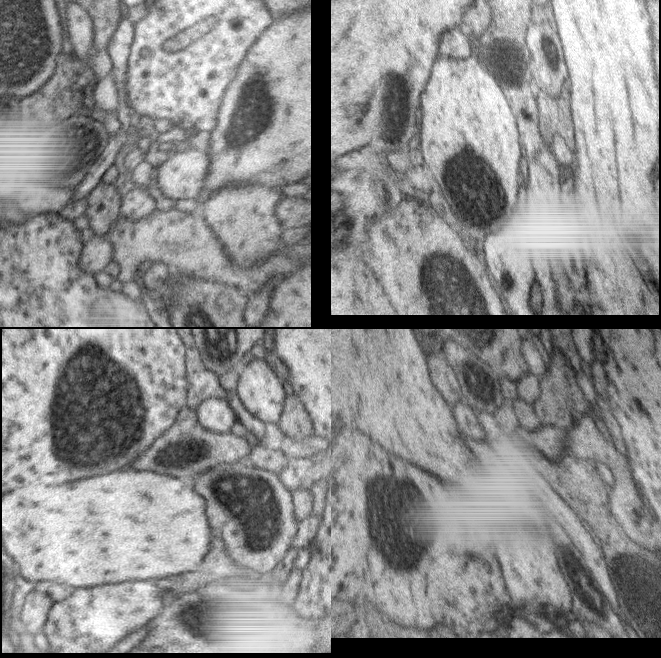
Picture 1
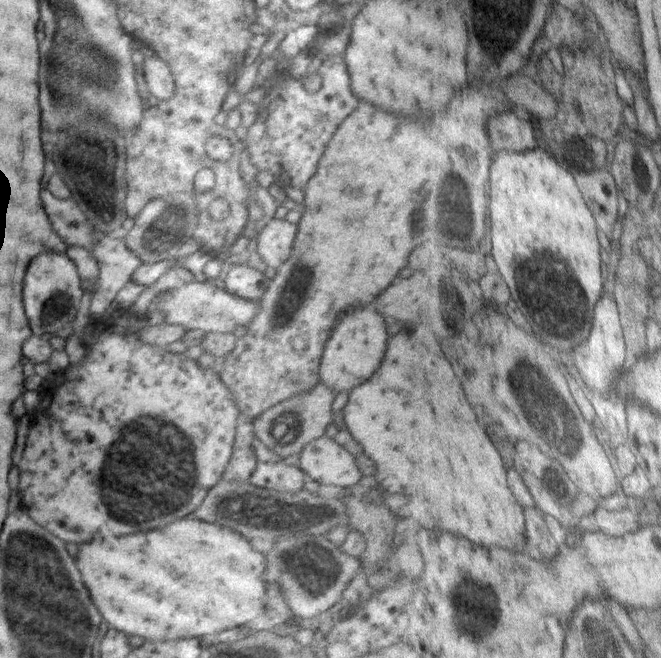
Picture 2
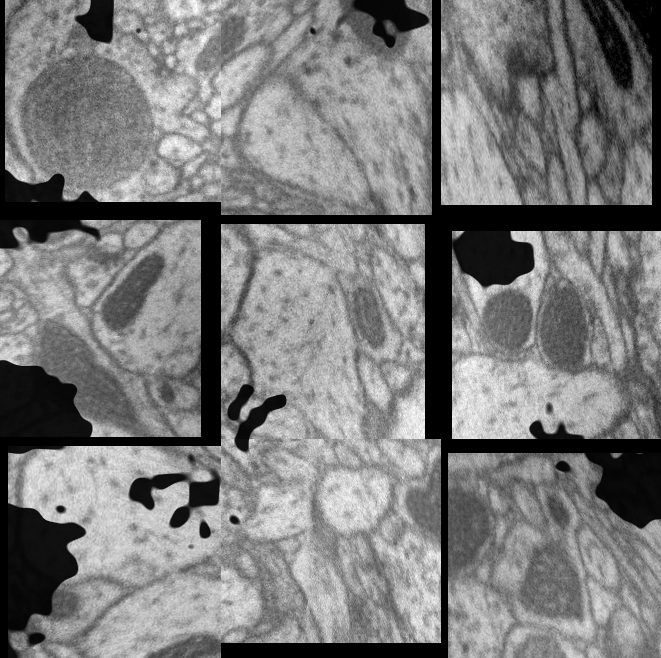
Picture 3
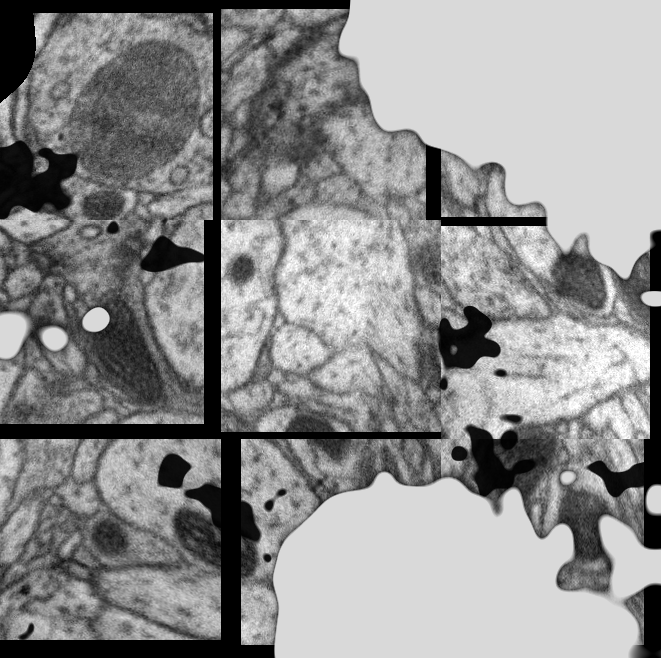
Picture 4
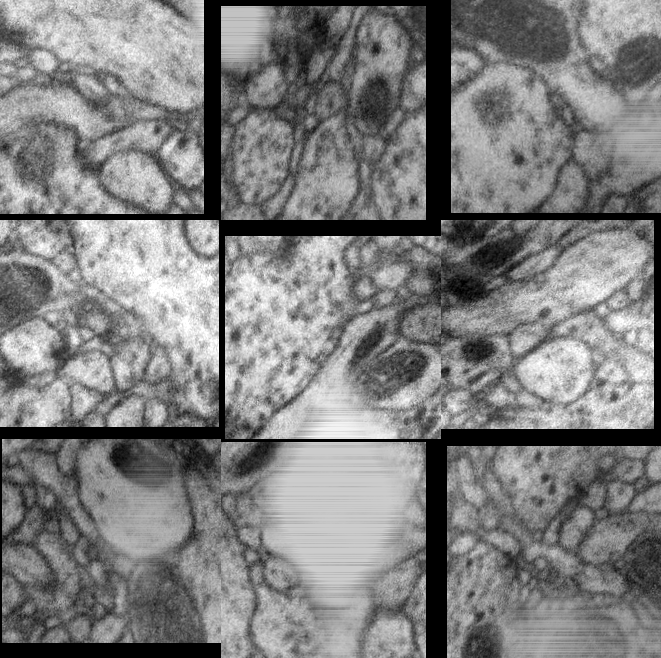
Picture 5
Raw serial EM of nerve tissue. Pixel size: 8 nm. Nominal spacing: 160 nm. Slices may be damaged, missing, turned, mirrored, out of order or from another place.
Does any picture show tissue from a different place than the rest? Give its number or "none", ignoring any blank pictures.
5

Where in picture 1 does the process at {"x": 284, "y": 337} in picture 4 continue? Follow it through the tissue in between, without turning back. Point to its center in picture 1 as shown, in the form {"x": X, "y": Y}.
{"x": 240, "y": 214}

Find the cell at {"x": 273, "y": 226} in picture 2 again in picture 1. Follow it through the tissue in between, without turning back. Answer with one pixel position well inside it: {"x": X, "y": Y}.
{"x": 180, "y": 175}

